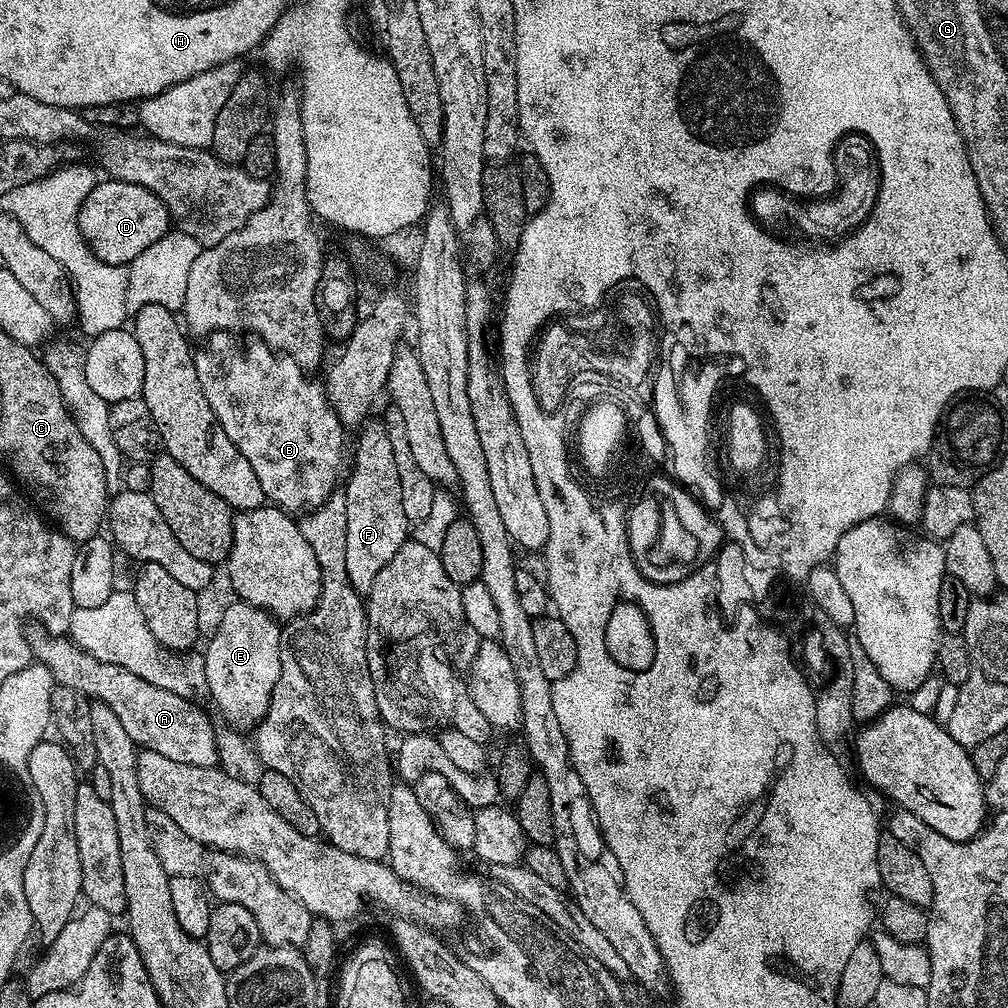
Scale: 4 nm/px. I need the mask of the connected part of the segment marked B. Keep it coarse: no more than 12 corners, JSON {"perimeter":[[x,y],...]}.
{"perimeter":[[203,337],[194,366],[265,501],[341,483],[325,385],[259,338]]}

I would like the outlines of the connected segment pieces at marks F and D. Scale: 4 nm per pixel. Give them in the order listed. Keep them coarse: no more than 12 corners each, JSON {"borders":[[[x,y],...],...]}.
{"borders":[[[359,429],[346,502],[346,574],[367,594],[409,539],[394,446]],[[101,179],[77,224],[99,260],[125,266],[170,231],[166,206]]]}

